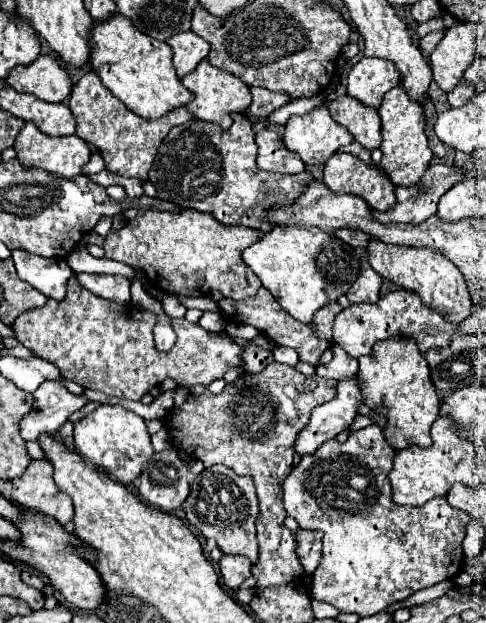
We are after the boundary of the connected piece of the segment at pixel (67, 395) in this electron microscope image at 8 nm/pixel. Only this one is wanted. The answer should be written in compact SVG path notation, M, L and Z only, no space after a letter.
M44 381L34 391L34 409L20 423L20 435L26 441L36 441L40 435L56 435L68 421L70 413L86 405L88 399L72 395L62 381Z

